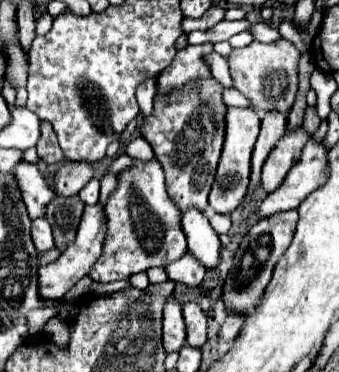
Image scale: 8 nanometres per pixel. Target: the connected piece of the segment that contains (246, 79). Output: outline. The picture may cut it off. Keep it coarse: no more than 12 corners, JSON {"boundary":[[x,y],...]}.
{"boundary":[[253,40],[227,56],[257,112],[289,112],[299,50]]}

